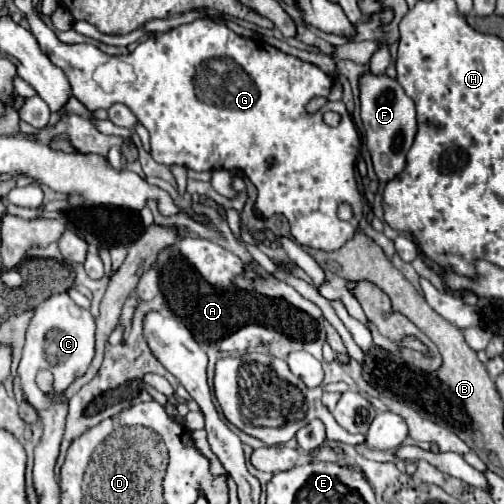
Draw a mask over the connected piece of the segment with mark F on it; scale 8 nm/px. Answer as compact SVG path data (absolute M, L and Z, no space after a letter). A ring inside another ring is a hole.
M363 74L359 84L361 84L361 118L365 126L367 150L371 154L377 178L381 182L389 182L395 176L399 176L405 168L405 156L417 132L415 106L413 100L401 88L401 84L397 80L391 80L389 76Z

